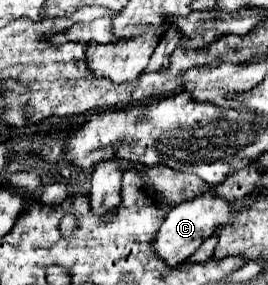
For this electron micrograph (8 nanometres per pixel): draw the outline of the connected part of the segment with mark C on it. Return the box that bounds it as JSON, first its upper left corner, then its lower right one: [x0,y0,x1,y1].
[151,195,233,267]

